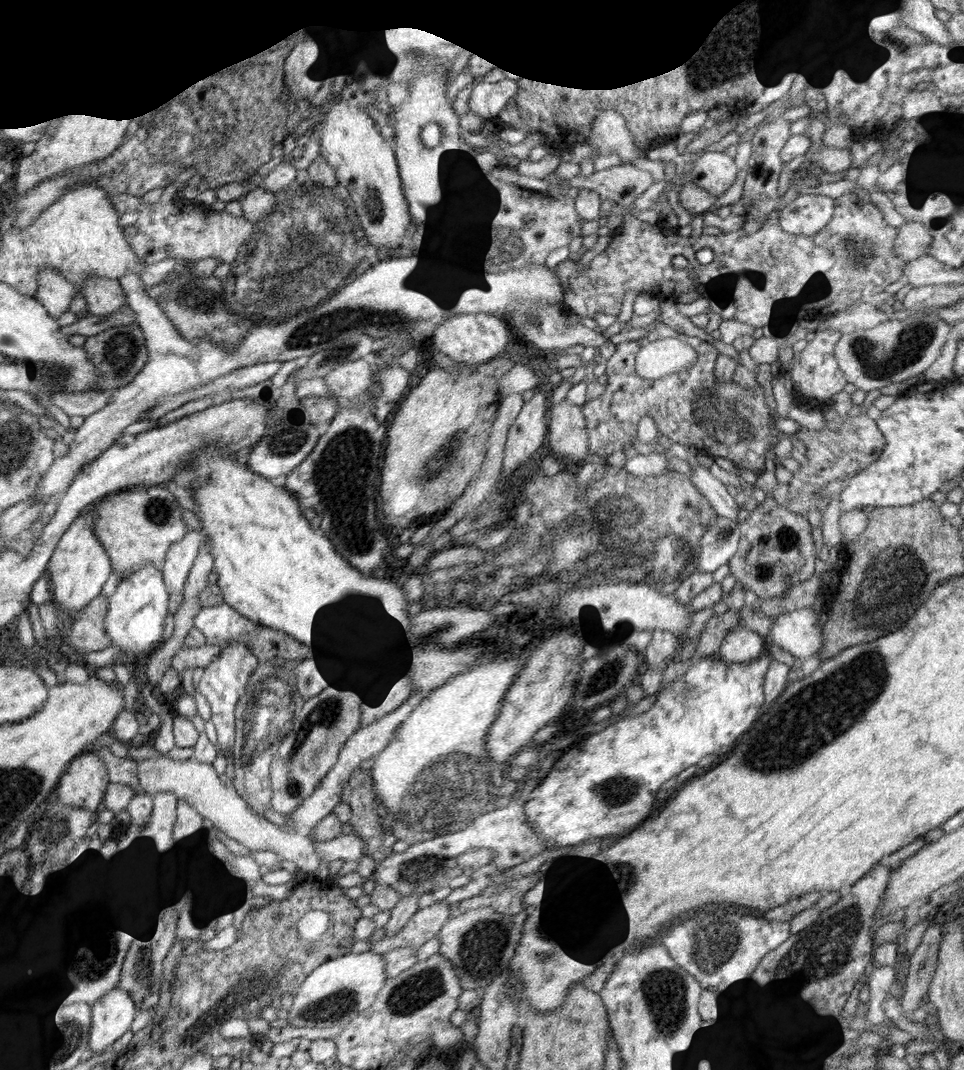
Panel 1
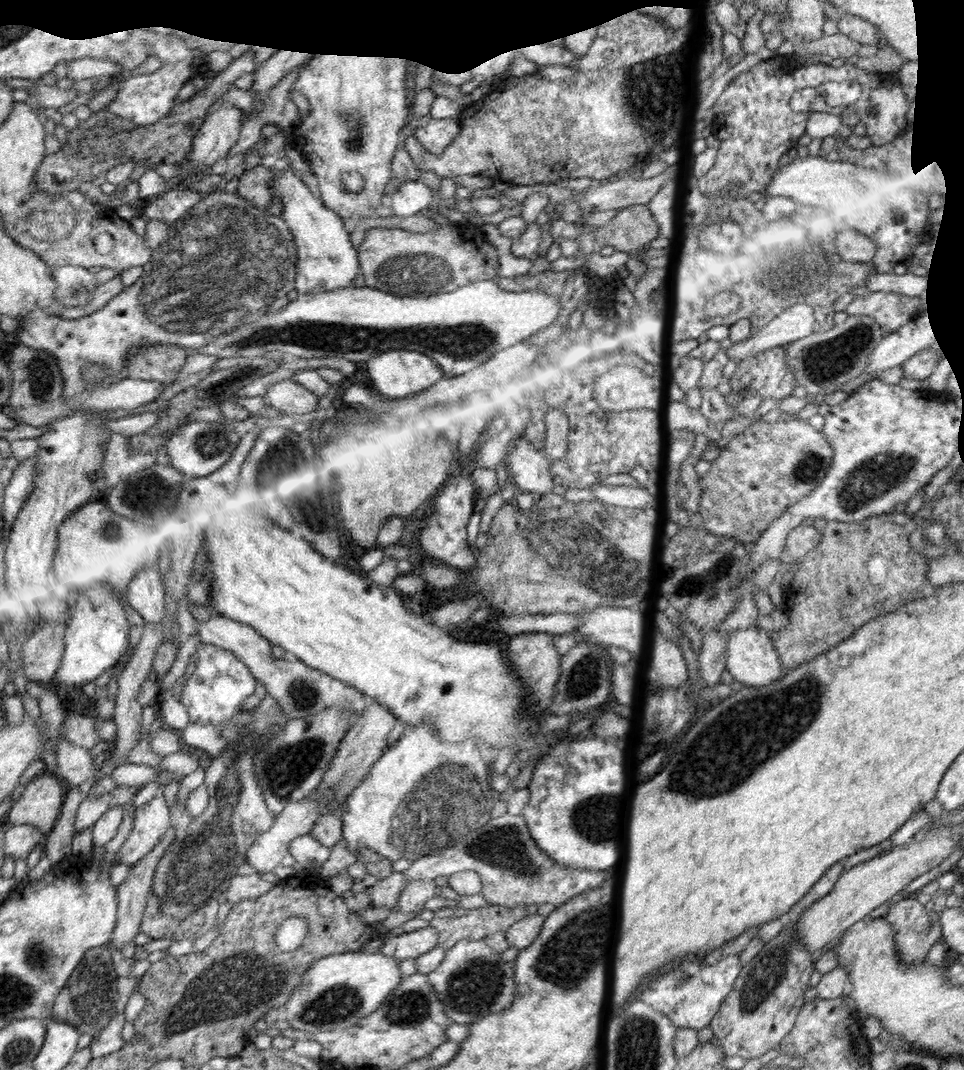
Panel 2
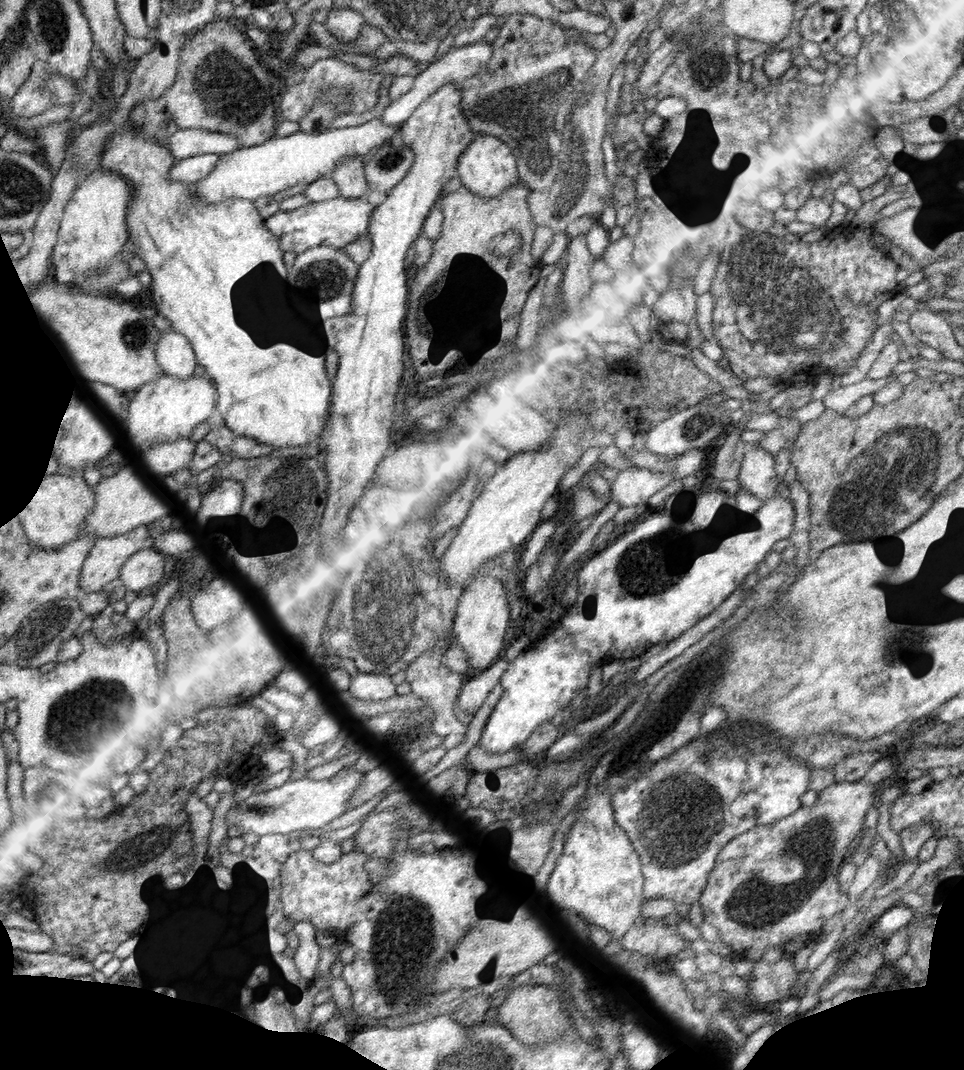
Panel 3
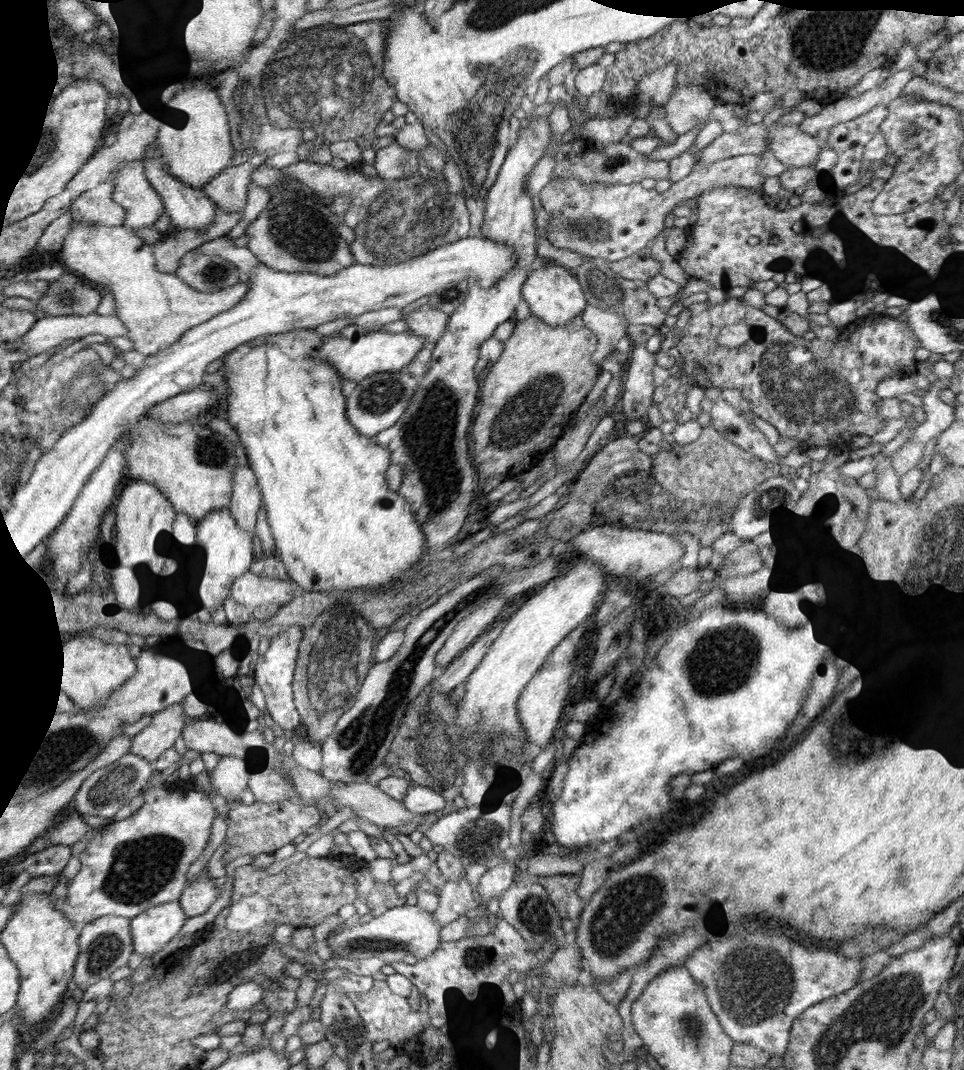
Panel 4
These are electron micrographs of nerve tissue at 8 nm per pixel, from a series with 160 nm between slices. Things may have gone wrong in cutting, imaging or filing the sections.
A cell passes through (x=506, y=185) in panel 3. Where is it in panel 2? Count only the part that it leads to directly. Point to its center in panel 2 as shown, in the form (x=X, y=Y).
(x=397, y=374)

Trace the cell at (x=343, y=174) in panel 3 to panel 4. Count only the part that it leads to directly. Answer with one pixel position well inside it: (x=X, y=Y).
(x=424, y=321)

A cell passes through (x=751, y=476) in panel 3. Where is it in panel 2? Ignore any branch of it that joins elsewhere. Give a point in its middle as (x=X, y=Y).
(x=753, y=660)

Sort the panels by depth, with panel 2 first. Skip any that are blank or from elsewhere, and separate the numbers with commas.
2, 1, 4, 3

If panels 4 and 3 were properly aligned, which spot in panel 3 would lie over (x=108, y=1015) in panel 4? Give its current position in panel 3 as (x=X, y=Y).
(x=56, y=868)

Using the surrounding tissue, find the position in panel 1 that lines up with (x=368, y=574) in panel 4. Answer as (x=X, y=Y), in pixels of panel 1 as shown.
(x=301, y=606)

